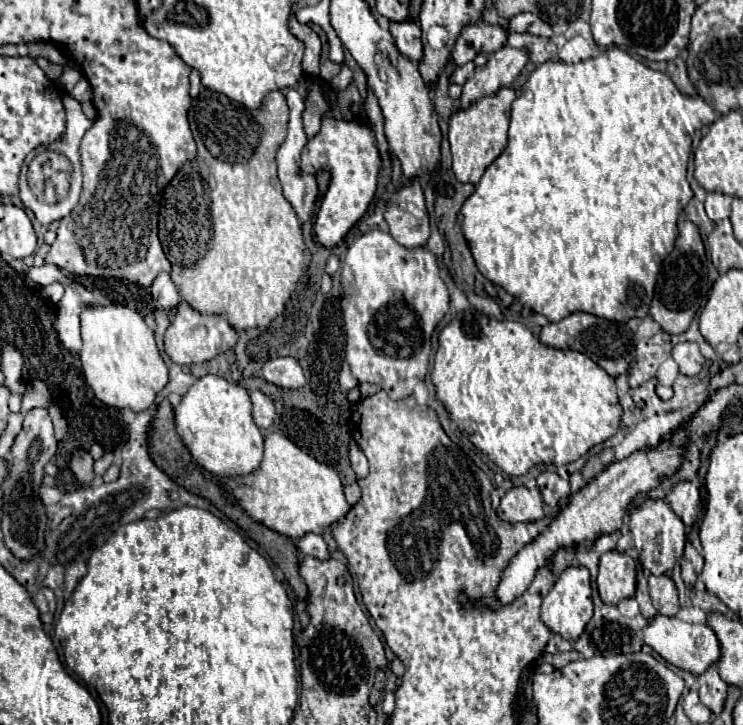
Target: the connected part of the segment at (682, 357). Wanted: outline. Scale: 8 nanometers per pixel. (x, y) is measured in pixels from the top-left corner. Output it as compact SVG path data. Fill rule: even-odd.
M694 342L676 344L676 348L672 348L672 358L678 364L680 372L686 376L696 376L704 364L704 356L700 354L698 344Z

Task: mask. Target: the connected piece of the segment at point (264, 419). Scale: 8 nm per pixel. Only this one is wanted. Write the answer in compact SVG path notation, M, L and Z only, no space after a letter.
M254 390L250 392L250 398L252 398L252 416L254 416L254 422L260 430L268 430L274 422L274 416L276 416L276 408L274 408L274 402L260 390Z

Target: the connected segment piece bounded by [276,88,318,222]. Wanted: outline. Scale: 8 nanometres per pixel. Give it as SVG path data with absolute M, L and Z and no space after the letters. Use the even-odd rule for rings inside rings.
M290 88L290 90L288 90L286 100L288 100L288 108L290 108L290 120L288 120L288 134L286 134L286 140L284 140L284 144L280 146L278 154L276 154L278 178L280 178L280 184L282 184L282 190L284 190L286 200L288 200L288 202L292 204L292 208L296 210L300 222L306 222L306 220L310 220L310 214L312 214L312 210L314 210L314 200L316 200L316 194L318 194L318 186L316 186L316 178L314 178L312 174L302 172L302 168L300 168L300 152L302 152L304 144L308 142L308 138L306 138L306 134L304 134L304 126L302 126L304 100L302 100L302 96L298 94L296 88Z

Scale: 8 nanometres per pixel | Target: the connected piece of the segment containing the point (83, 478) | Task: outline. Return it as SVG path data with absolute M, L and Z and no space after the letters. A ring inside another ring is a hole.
M84 450L76 452L76 454L72 456L72 460L70 460L70 468L72 468L74 476L76 476L80 482L84 482L84 484L88 484L88 482L94 478L92 464L94 464L92 456L90 456L88 452L84 452Z

